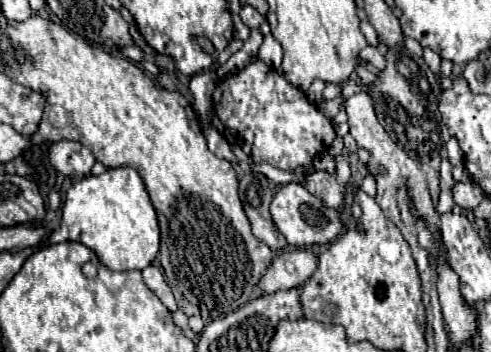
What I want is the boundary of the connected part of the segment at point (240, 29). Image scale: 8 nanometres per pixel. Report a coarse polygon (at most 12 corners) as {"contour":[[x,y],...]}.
{"contour":[[233,16],[233,36],[247,40],[251,30]]}

